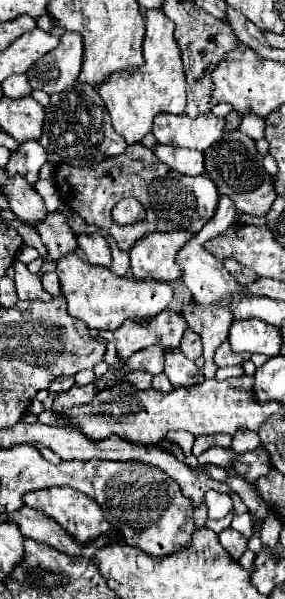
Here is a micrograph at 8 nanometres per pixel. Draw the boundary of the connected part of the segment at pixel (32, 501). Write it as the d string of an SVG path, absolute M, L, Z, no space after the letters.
M54 487L26 493L22 501L24 505L30 505L32 509L38 509L56 519L80 543L92 541L104 533L104 515L100 505L70 487Z

